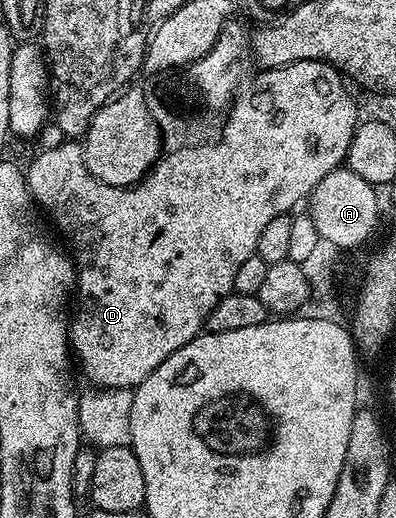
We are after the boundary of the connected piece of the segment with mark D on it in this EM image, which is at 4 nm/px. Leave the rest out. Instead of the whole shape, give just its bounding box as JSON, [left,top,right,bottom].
[27,61,359,390]

